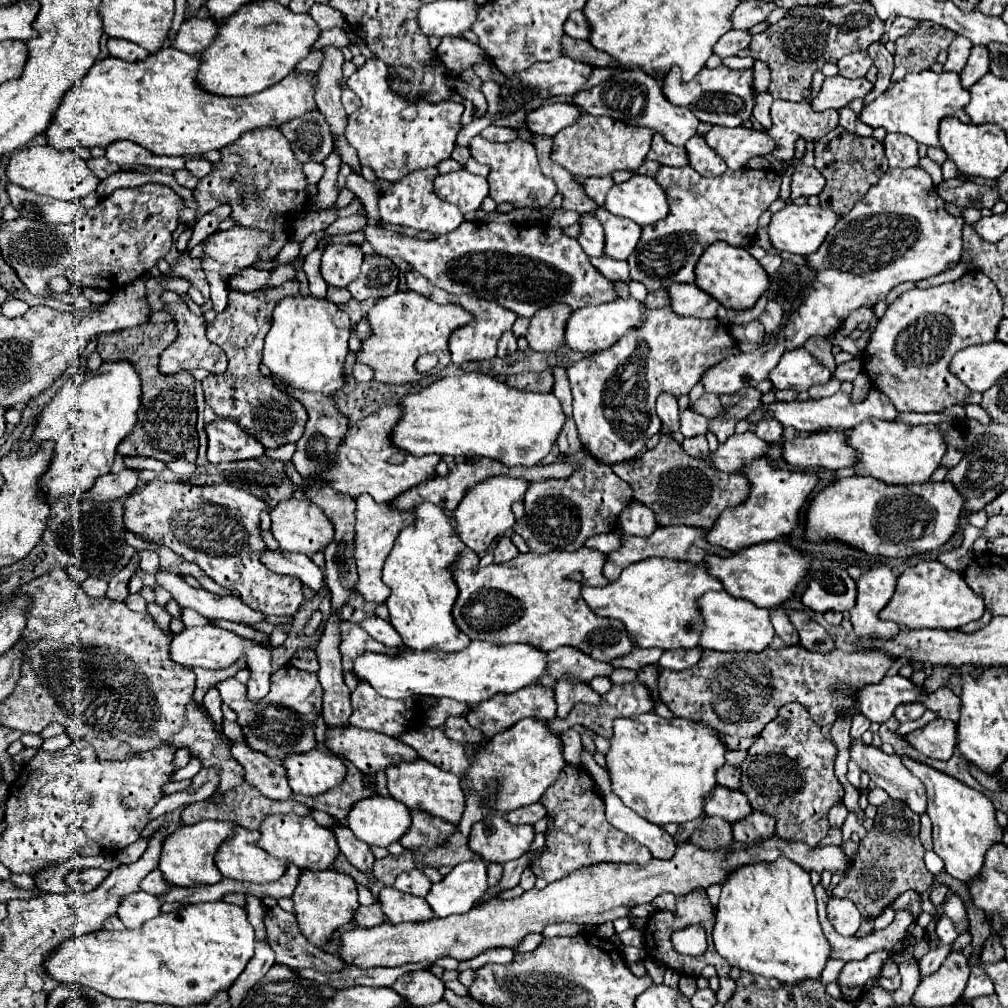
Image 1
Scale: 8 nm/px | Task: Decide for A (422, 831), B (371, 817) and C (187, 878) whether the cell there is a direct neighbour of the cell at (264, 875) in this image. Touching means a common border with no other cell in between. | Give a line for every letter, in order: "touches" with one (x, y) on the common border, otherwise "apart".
A: apart
B: apart
C: touches (217, 849)

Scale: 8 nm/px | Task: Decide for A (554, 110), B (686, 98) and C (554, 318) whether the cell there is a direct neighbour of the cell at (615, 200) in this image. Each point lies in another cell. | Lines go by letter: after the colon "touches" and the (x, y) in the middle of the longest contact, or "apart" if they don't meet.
A: apart
B: apart
C: apart

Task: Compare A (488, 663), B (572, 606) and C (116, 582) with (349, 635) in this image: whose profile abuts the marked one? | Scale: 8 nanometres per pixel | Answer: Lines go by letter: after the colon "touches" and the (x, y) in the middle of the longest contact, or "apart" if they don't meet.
A: touches (363, 653)
B: apart
C: apart

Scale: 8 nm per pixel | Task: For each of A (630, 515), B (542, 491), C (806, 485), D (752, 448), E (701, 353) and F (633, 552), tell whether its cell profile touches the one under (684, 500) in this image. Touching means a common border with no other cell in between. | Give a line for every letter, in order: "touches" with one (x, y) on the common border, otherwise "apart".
A: touches (649, 508)
B: touches (624, 481)
C: touches (735, 505)
D: touches (718, 470)
E: touches (619, 462)
F: touches (683, 525)

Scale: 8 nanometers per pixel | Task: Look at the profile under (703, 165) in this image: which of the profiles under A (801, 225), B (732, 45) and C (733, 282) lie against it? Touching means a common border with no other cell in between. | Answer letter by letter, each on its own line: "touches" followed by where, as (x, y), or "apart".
A: apart
B: apart
C: apart

